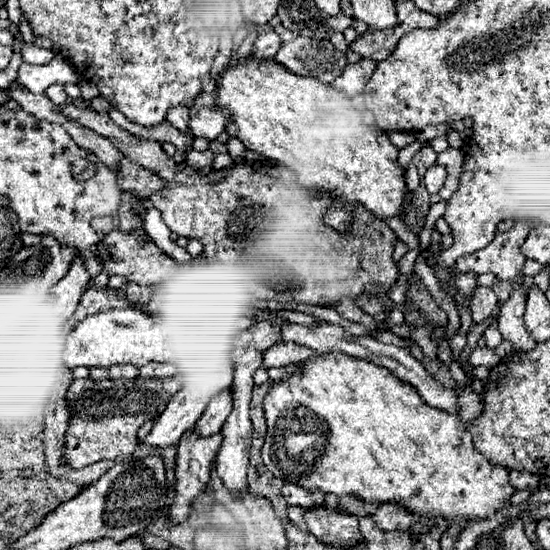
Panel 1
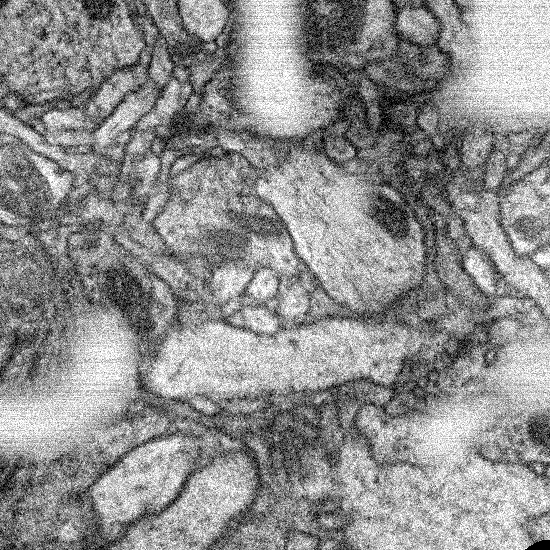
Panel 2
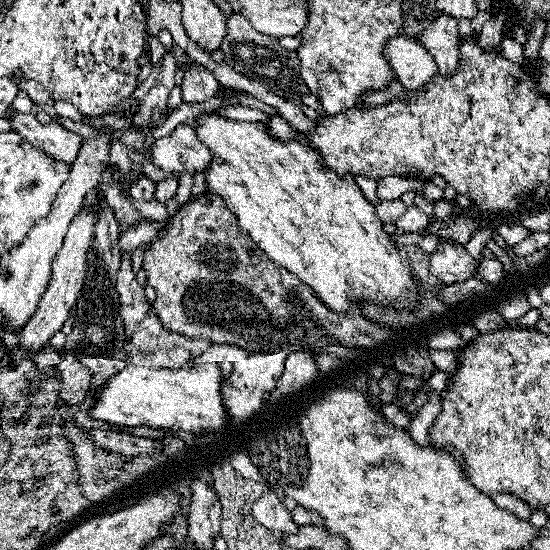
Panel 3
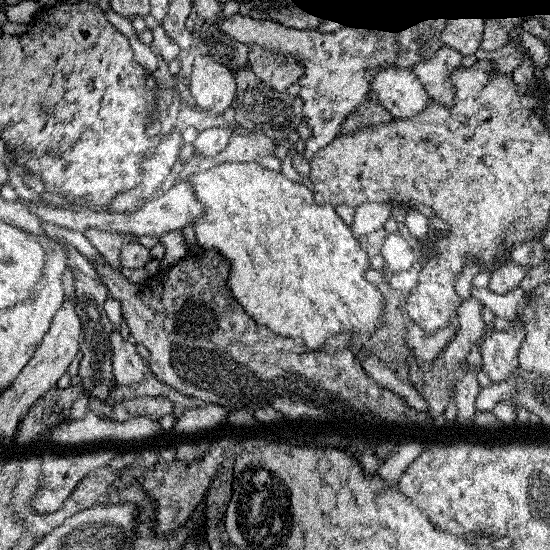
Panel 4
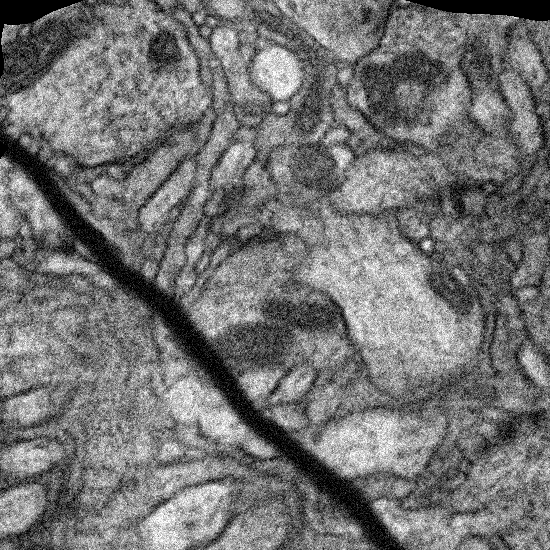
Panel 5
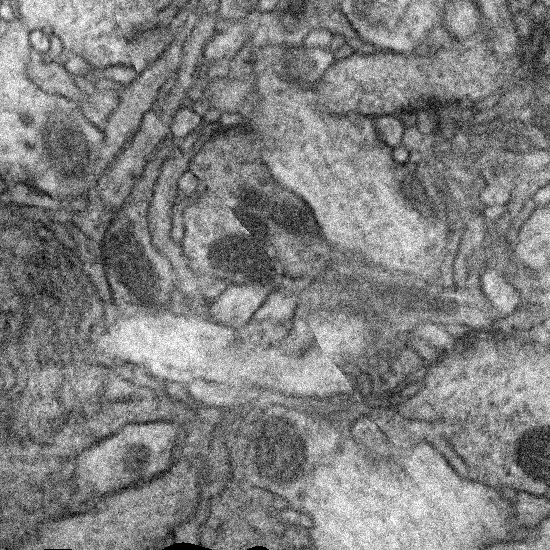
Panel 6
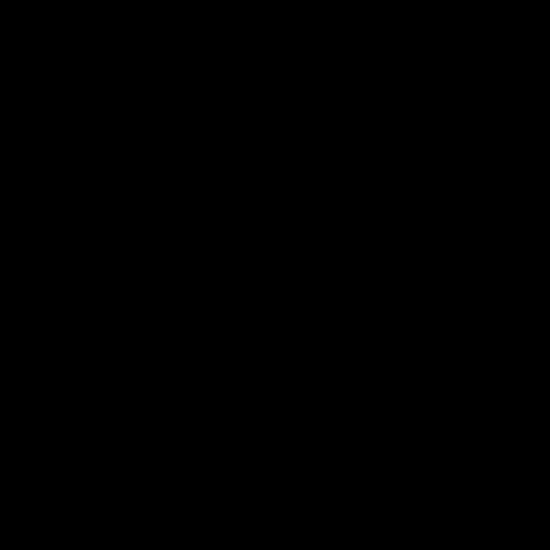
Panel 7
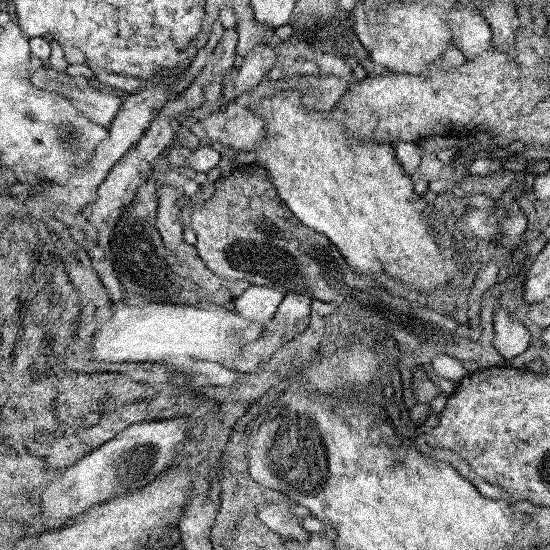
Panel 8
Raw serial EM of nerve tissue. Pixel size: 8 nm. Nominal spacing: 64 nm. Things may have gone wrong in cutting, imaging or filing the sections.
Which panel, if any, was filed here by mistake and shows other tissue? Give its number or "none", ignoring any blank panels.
none

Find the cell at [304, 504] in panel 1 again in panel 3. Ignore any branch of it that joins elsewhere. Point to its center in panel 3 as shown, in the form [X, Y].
[271, 513]

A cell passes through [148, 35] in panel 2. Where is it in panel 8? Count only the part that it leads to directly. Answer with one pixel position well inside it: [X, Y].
[225, 56]

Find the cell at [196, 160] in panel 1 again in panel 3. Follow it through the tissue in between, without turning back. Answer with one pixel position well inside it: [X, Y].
[144, 189]

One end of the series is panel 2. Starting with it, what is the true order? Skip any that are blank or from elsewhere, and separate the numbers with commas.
2, 5, 6, 8, 3, 4, 1

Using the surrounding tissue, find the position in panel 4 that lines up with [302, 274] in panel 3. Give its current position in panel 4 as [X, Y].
[284, 327]

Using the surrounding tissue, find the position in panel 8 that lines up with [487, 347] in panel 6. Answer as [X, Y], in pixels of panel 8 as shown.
[500, 382]

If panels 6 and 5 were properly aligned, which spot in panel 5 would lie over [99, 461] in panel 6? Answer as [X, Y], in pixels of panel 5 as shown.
[152, 529]

